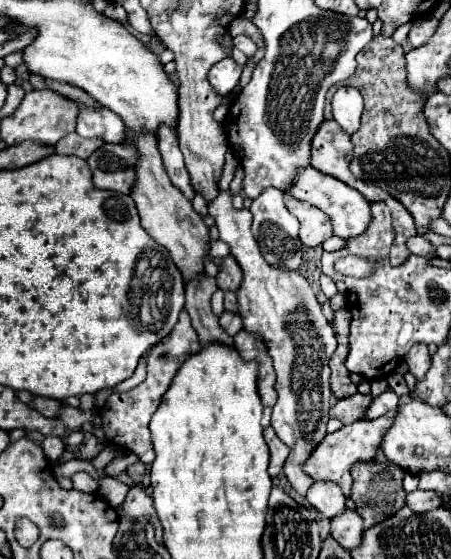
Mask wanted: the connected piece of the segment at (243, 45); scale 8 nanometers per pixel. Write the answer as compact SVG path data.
M237 35L237 37L233 37L233 45L235 45L239 51L243 51L247 57L253 57L253 53L257 51L257 45L255 45L247 35Z

